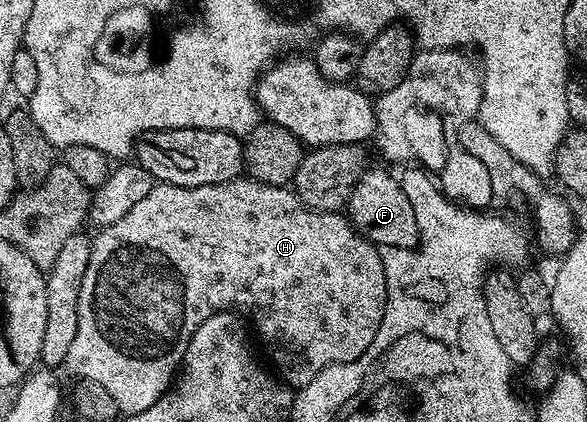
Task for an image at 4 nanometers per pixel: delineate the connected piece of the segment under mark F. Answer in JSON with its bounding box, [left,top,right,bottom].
[347,168,418,247]

